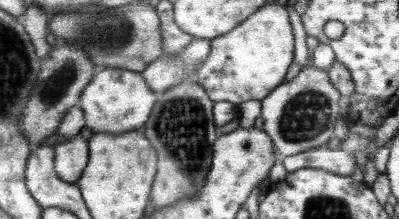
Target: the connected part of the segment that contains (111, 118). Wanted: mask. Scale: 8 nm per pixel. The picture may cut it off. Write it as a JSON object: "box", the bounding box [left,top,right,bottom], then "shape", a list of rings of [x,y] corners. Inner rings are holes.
{"box":[80,68,160,133],"shape":[[[101,68],[93,79],[93,85],[85,89],[80,106],[85,111],[87,125],[97,133],[127,133],[147,125],[153,109],[160,101],[158,94],[141,72],[125,68]]]}

